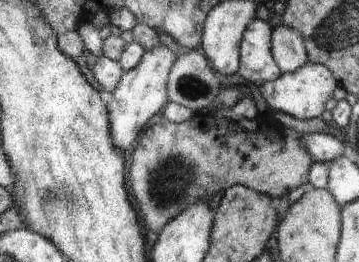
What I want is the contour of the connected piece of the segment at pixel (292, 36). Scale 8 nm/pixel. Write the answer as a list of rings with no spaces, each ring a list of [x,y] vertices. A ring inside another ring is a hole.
[[[286,24],[273,29],[272,52],[282,74],[296,71],[308,62],[307,51],[303,37],[297,29]]]

